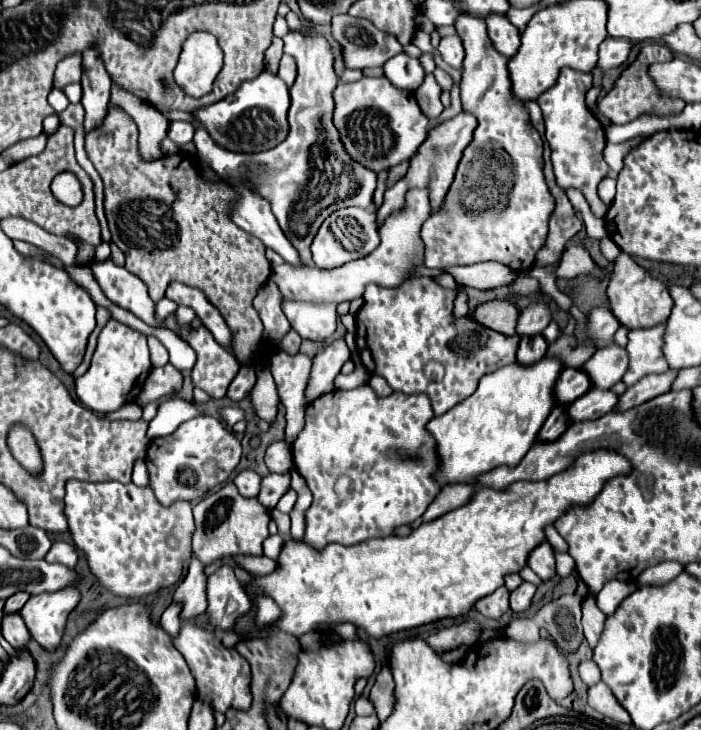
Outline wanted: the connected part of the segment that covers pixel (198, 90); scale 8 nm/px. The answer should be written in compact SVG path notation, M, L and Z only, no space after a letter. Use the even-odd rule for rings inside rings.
M194 32L182 46L178 66L174 70L176 84L190 96L212 92L212 82L220 72L222 50L208 32Z

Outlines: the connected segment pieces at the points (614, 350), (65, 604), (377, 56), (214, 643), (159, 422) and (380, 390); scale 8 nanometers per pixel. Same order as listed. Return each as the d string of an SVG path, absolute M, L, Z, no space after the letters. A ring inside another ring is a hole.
M610 344L604 346L602 350L598 350L586 364L586 372L590 372L590 378L594 380L596 388L612 388L616 382L622 380L622 376L626 374L630 364L628 352L626 348L618 346L618 344Z
M66 586L58 592L44 592L32 596L20 610L22 618L36 642L46 650L54 650L64 634L68 614L80 602L80 592L74 586Z
M350 14L334 16L332 36L342 44L348 68L384 66L392 56L404 52L392 34L380 32L370 20L352 18Z
M182 622L182 628L176 638L172 638L178 652L186 658L198 686L198 696L206 696L210 704L214 704L216 712L226 712L230 706L234 708L250 708L252 692L250 692L250 666L248 662L234 650L224 648L216 638L214 630L198 628L192 622Z
M174 396L174 398L166 398L162 400L158 414L154 420L150 420L148 426L148 438L158 438L158 436L168 436L172 434L180 424L202 416L202 412L188 400Z
M372 376L368 384L372 386L372 390L374 390L378 396L390 396L390 394L392 394L392 388L390 388L390 386L386 384L386 380L382 380L380 376Z

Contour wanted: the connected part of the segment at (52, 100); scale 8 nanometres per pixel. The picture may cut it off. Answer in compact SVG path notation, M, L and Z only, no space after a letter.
M53 88L48 95L48 102L54 108L56 113L60 113L67 108L69 101L63 90Z

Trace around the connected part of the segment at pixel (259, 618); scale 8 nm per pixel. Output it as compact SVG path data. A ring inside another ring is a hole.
M260 596L258 600L258 612L256 612L256 622L258 624L272 624L274 620L280 618L280 608L274 604L272 598Z

